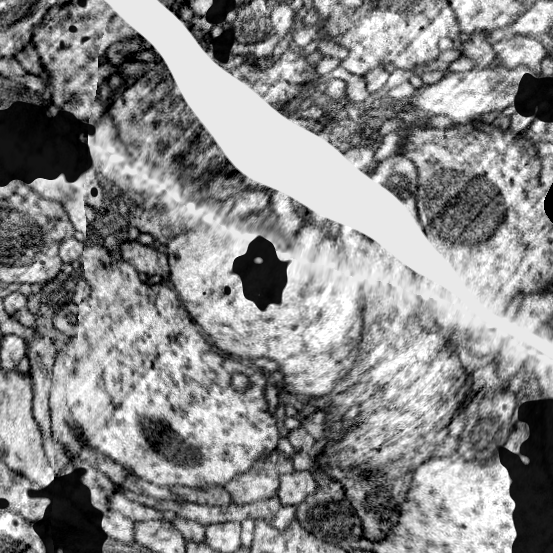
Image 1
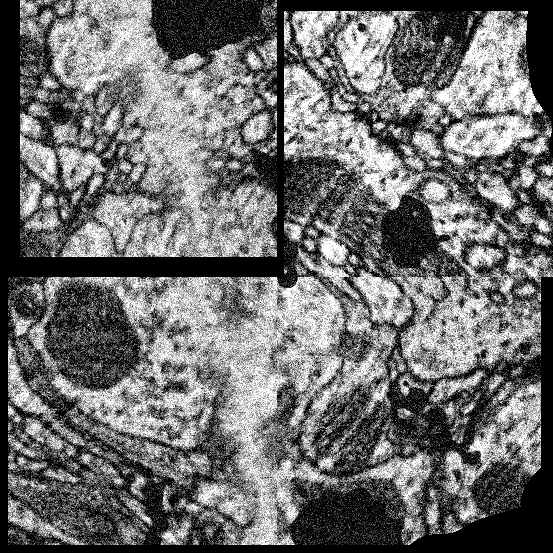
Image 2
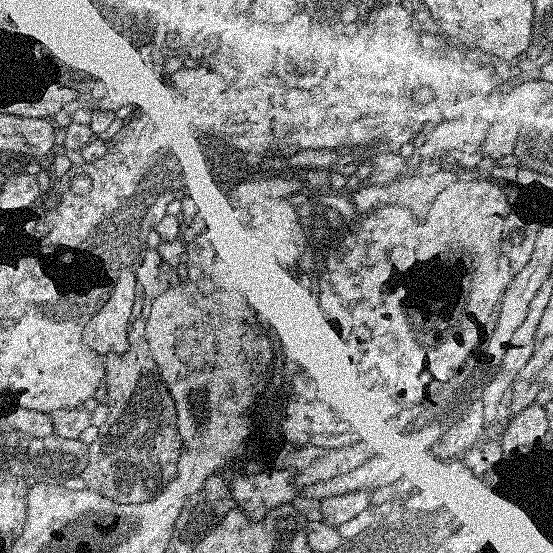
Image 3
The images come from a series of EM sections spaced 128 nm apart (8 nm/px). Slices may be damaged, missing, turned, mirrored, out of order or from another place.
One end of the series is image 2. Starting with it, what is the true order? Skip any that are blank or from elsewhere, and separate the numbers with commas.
2, 3, 1

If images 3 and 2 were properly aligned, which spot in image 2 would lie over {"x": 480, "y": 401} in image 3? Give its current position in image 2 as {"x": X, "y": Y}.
{"x": 37, "y": 427}

